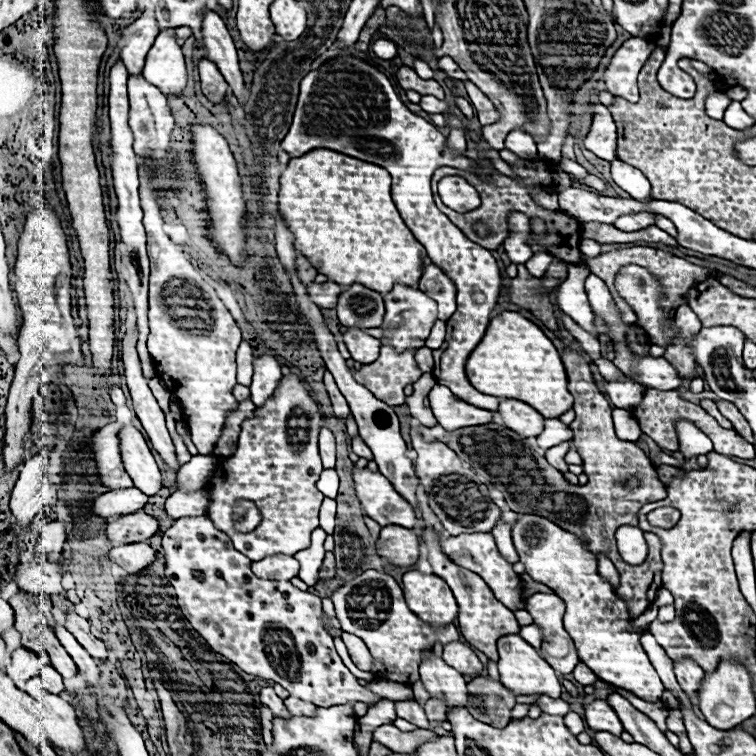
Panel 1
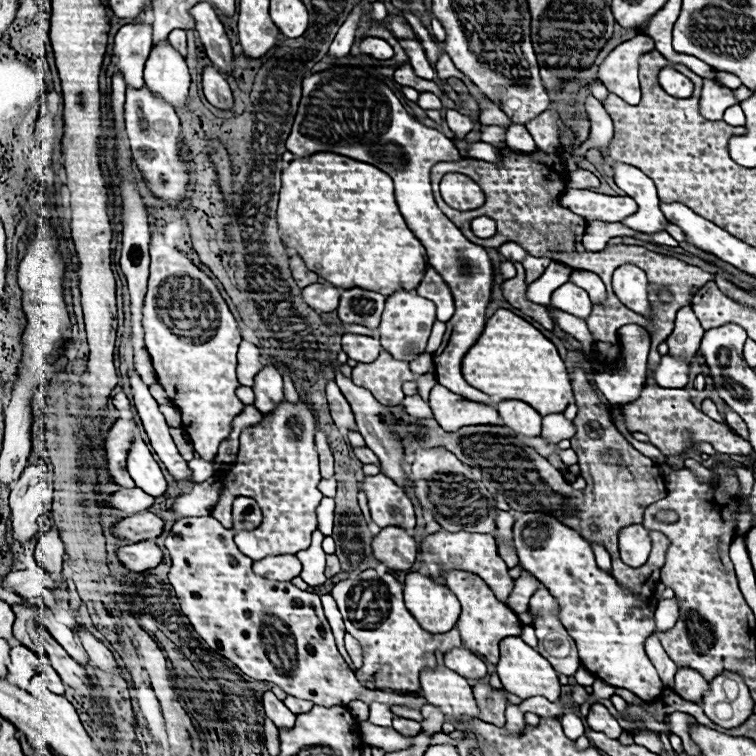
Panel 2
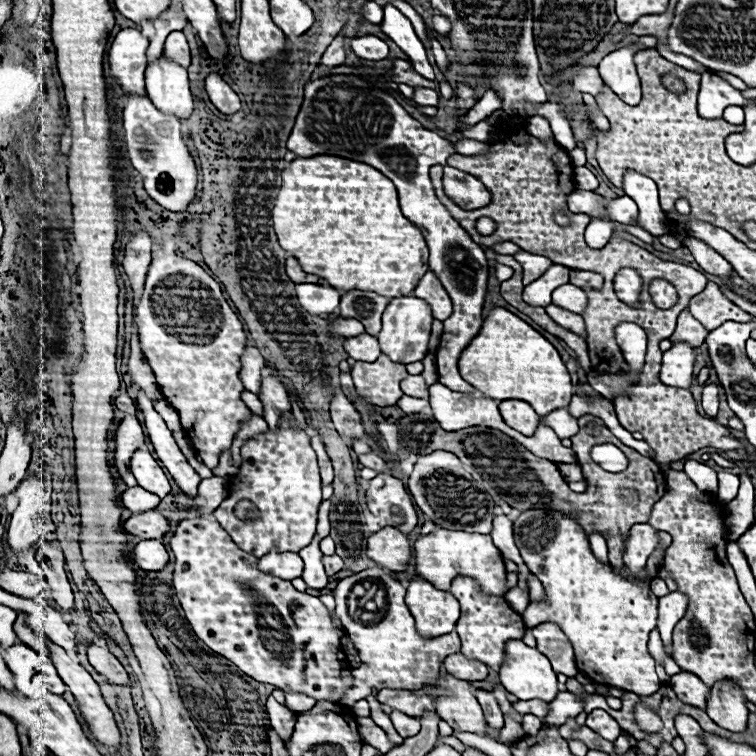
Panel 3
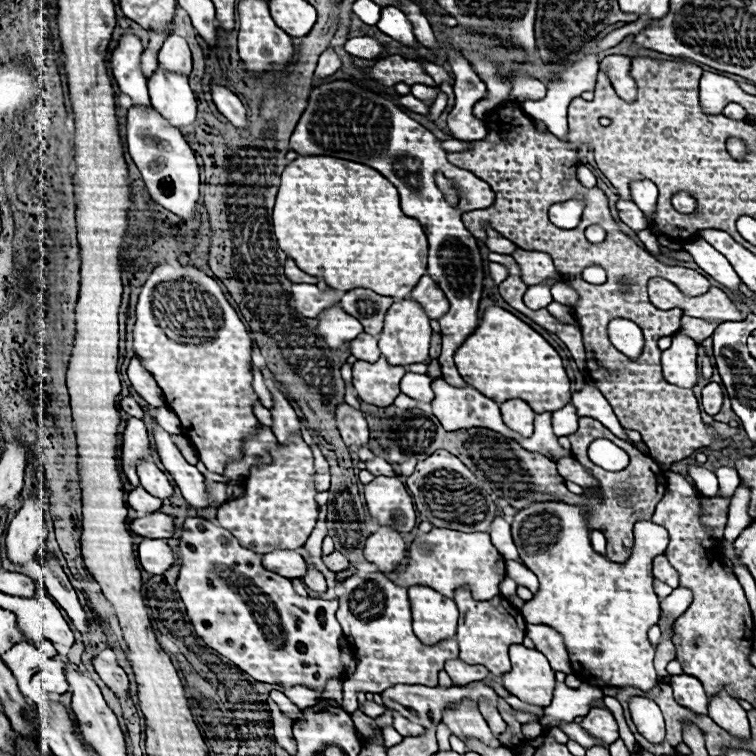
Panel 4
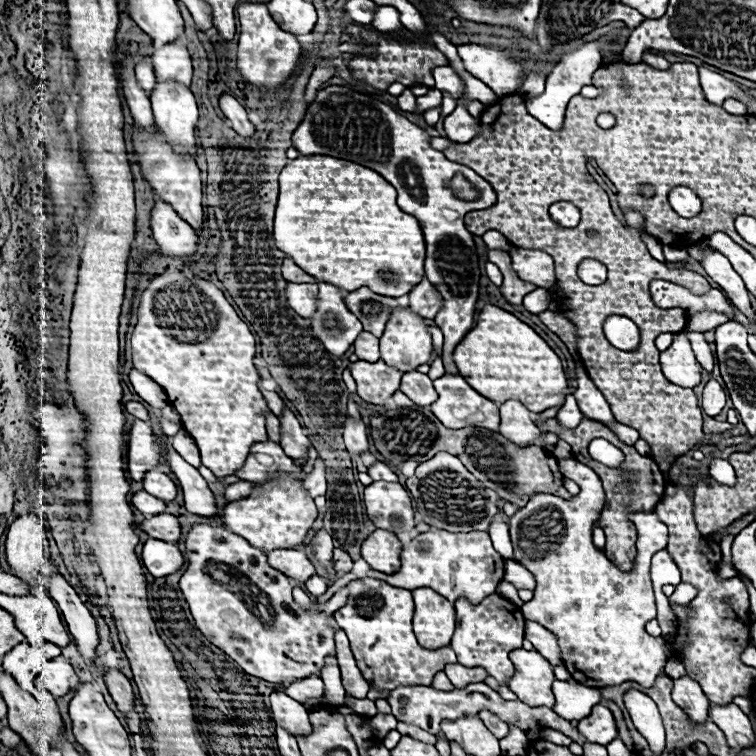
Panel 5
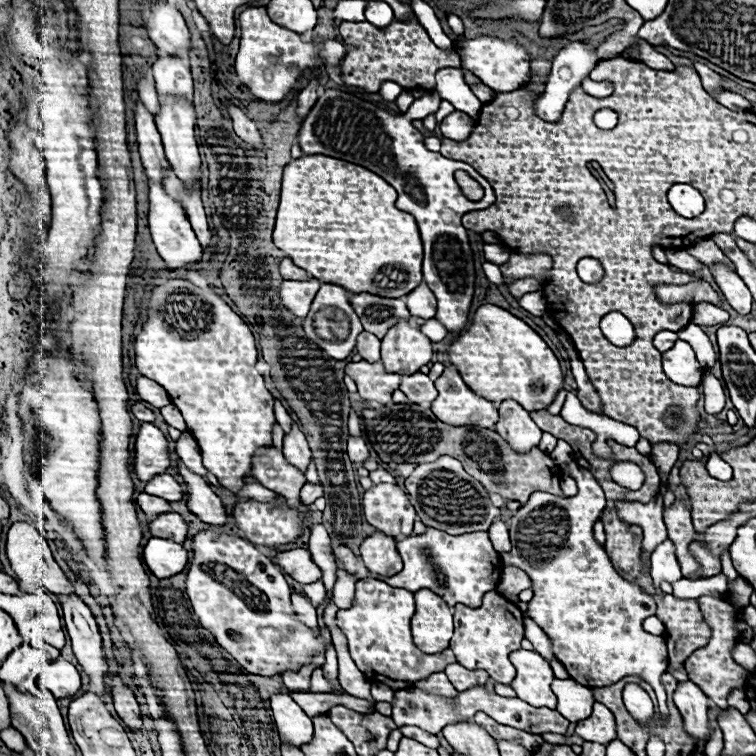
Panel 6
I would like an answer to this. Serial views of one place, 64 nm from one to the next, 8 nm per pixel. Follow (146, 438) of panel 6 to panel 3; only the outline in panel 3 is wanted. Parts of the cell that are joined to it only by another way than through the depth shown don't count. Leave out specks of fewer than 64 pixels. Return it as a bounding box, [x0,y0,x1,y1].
[114,416,144,488]

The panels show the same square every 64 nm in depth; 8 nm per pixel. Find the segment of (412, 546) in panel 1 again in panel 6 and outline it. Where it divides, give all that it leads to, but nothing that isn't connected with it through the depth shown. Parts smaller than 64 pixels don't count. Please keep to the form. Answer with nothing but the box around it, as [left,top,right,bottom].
[360,532,402,576]

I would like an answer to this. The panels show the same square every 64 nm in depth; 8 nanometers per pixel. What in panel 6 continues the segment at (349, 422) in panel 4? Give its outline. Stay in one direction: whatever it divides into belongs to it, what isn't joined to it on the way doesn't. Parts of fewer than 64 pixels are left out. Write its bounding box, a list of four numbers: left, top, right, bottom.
[348,436,368,464]

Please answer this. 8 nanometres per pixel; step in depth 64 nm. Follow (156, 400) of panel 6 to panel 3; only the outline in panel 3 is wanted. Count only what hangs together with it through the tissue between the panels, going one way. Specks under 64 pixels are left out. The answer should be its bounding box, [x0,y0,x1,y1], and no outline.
[128,332,158,400]

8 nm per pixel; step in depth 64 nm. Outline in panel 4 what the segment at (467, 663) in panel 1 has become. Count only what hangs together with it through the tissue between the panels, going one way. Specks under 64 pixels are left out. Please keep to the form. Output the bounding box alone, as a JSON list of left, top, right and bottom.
[444,658,488,686]

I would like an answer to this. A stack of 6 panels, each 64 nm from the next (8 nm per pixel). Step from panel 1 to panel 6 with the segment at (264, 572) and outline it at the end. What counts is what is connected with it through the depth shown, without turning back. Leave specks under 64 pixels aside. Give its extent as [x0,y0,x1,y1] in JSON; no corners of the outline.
[274,548,322,584]

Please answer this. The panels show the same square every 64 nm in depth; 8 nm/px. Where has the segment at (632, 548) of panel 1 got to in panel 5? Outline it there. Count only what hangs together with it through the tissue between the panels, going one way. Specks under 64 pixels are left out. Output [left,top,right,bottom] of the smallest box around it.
[488,458,668,688]

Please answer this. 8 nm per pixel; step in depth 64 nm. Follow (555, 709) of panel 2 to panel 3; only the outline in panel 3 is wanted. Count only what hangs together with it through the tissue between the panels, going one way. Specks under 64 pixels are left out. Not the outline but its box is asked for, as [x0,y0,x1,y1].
[512,698,548,718]

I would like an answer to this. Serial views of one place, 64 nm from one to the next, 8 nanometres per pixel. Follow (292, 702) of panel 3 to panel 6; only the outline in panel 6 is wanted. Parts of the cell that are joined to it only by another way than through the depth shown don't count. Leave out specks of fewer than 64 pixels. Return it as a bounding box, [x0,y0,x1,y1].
[306,668,332,694]

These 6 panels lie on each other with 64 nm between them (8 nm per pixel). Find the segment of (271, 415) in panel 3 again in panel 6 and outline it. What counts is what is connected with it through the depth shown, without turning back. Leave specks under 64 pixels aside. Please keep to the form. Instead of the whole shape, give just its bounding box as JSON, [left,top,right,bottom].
[284,422,310,472]

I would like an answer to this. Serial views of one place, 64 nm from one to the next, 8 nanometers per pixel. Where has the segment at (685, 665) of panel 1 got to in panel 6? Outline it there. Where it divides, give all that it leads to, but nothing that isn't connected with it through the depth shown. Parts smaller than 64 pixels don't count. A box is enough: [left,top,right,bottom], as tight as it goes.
[674,680,708,746]

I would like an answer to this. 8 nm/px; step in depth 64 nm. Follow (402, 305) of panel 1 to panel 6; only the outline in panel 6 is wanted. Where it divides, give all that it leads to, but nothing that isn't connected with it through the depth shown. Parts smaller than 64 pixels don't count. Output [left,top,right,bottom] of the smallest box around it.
[382,320,432,372]

